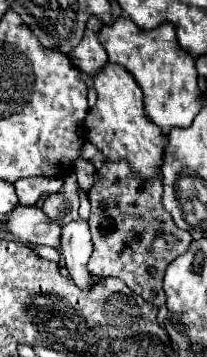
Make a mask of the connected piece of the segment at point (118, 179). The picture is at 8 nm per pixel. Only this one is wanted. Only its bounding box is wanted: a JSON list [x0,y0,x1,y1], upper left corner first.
[89,161,191,307]

